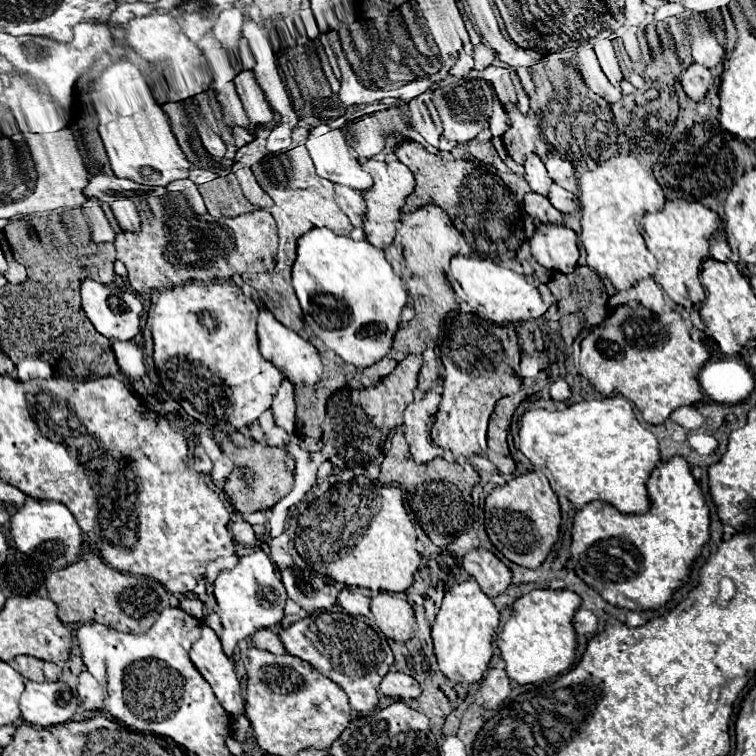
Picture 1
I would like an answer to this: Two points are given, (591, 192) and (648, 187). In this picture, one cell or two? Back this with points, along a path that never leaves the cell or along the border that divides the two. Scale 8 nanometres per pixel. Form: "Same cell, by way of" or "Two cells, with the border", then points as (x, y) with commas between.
Same cell, by way of (637, 179)

